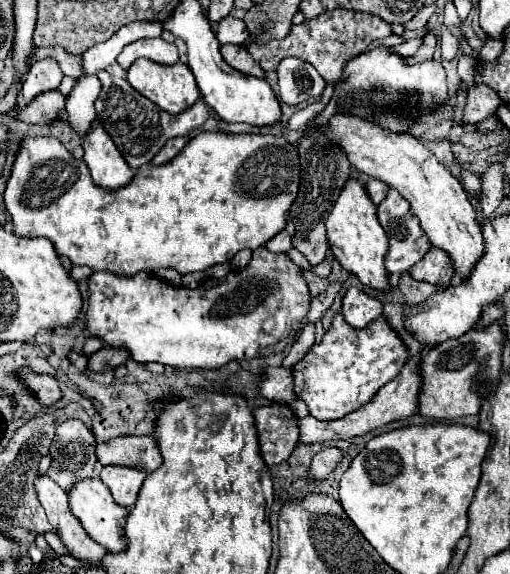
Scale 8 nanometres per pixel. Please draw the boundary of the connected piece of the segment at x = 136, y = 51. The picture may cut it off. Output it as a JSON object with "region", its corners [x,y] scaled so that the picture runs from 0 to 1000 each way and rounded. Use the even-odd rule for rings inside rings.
{"region":[[[280,66],[261,77],[249,77],[233,94],[229,108],[241,118],[253,118],[269,101],[292,101],[308,111],[343,111],[351,108],[351,91],[343,77],[331,77],[320,66]]]}

